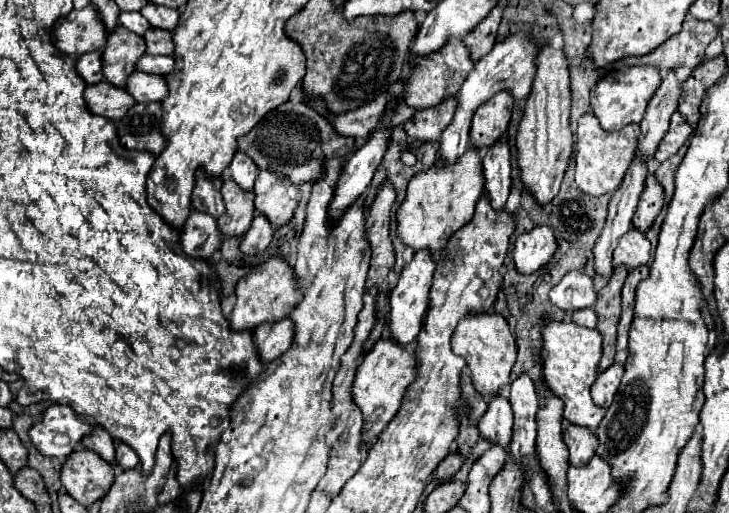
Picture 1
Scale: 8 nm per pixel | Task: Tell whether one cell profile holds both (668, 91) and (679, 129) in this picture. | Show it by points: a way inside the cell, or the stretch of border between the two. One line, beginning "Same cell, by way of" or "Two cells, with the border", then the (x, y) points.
Two cells, with the border (653, 157), (660, 141), (668, 132), (672, 115), (677, 110)

